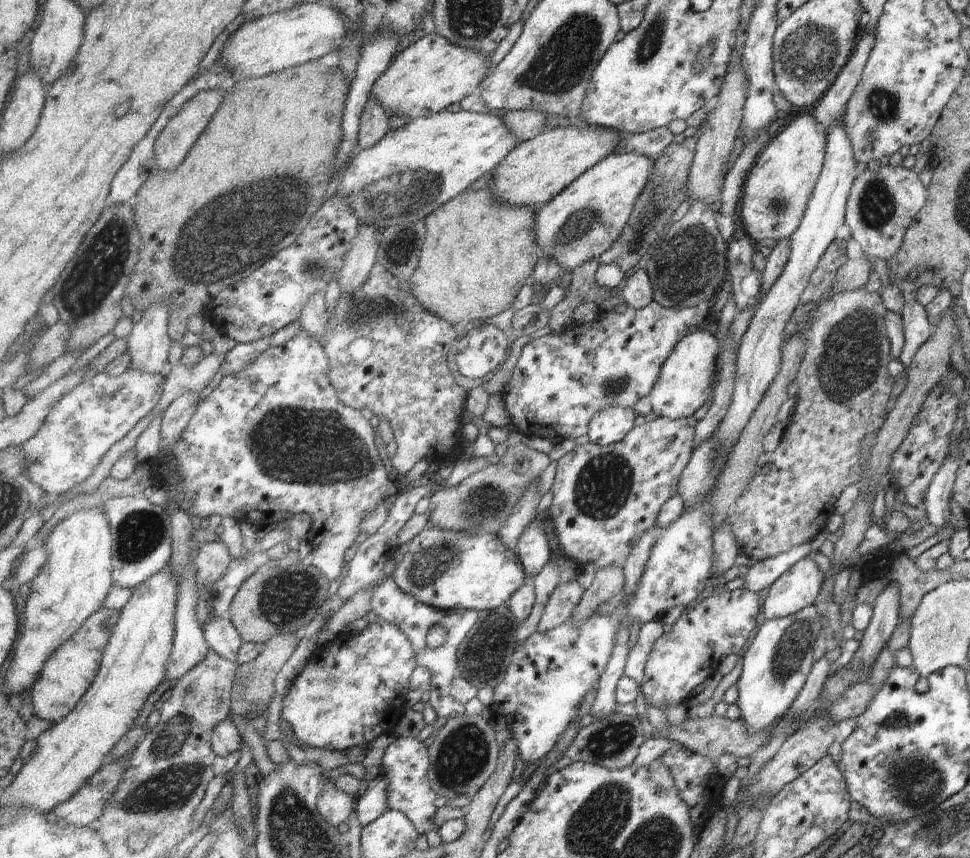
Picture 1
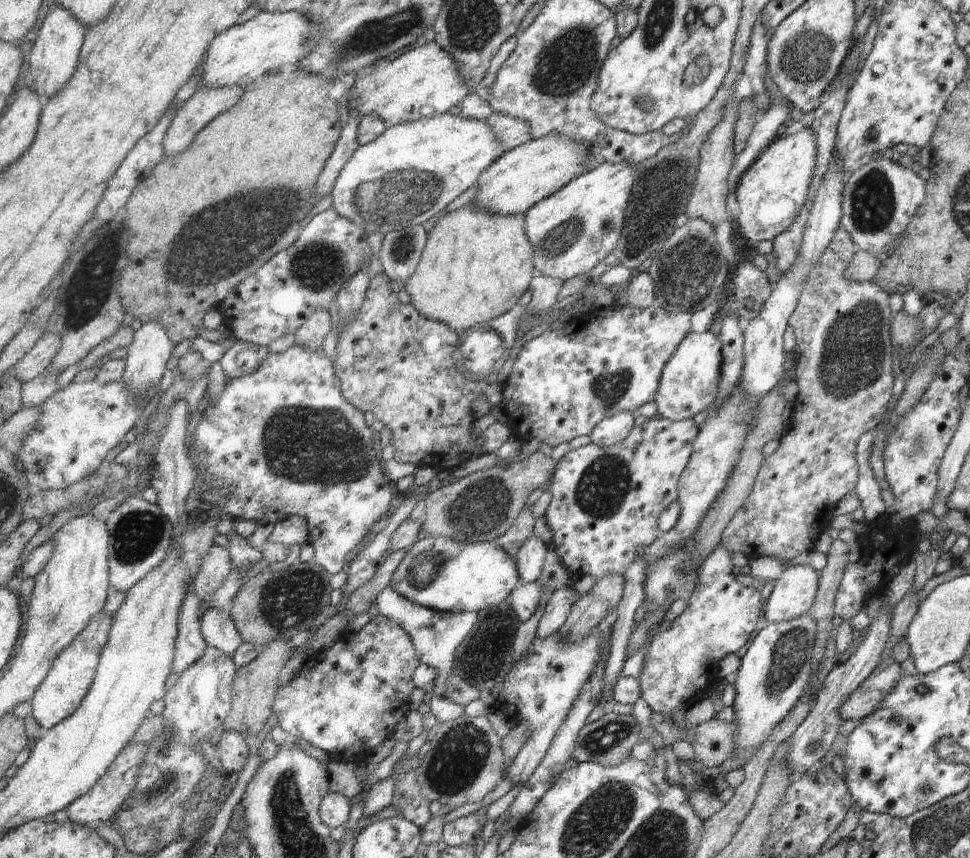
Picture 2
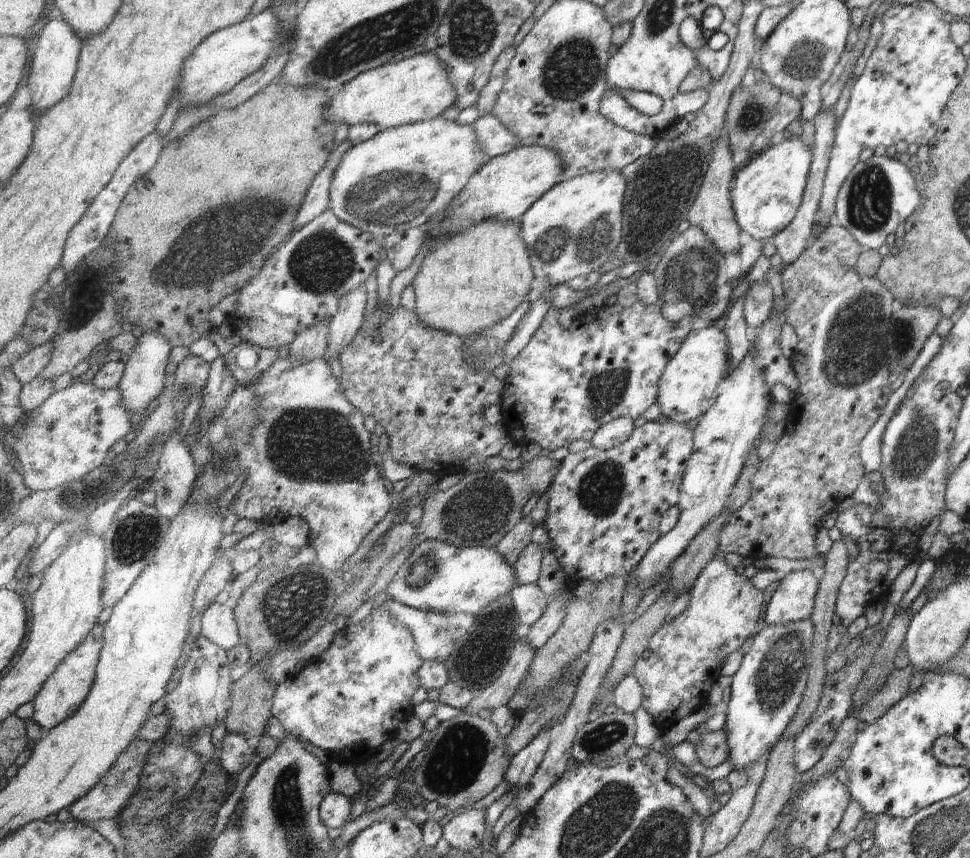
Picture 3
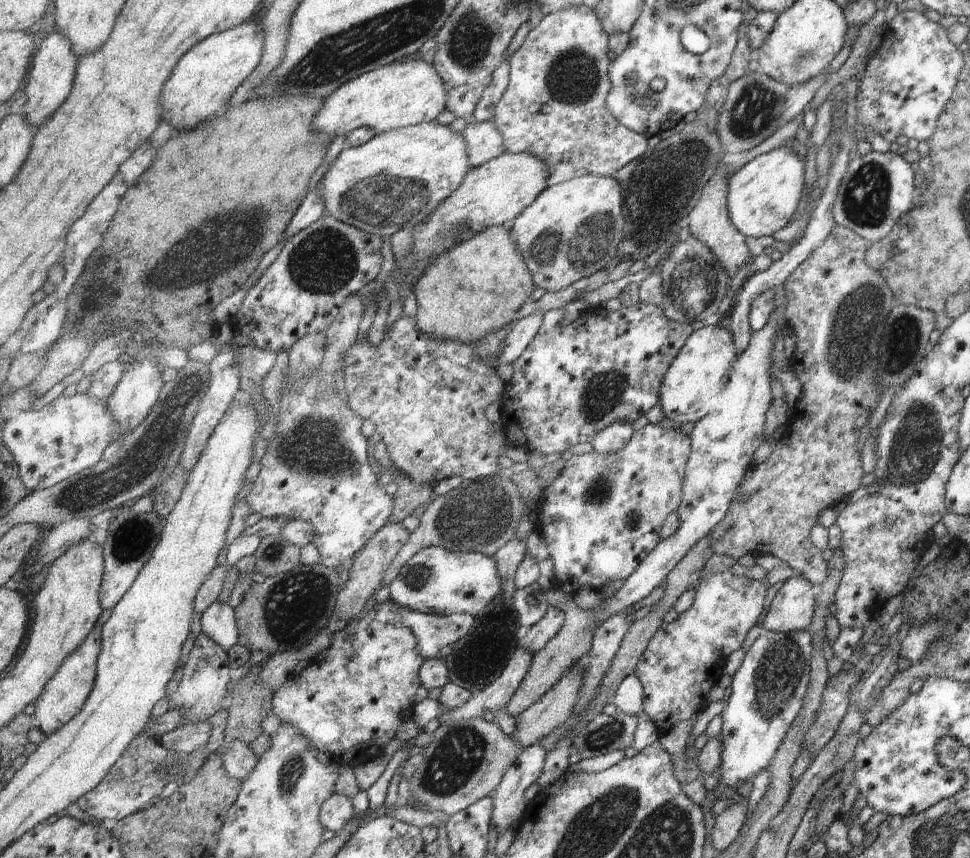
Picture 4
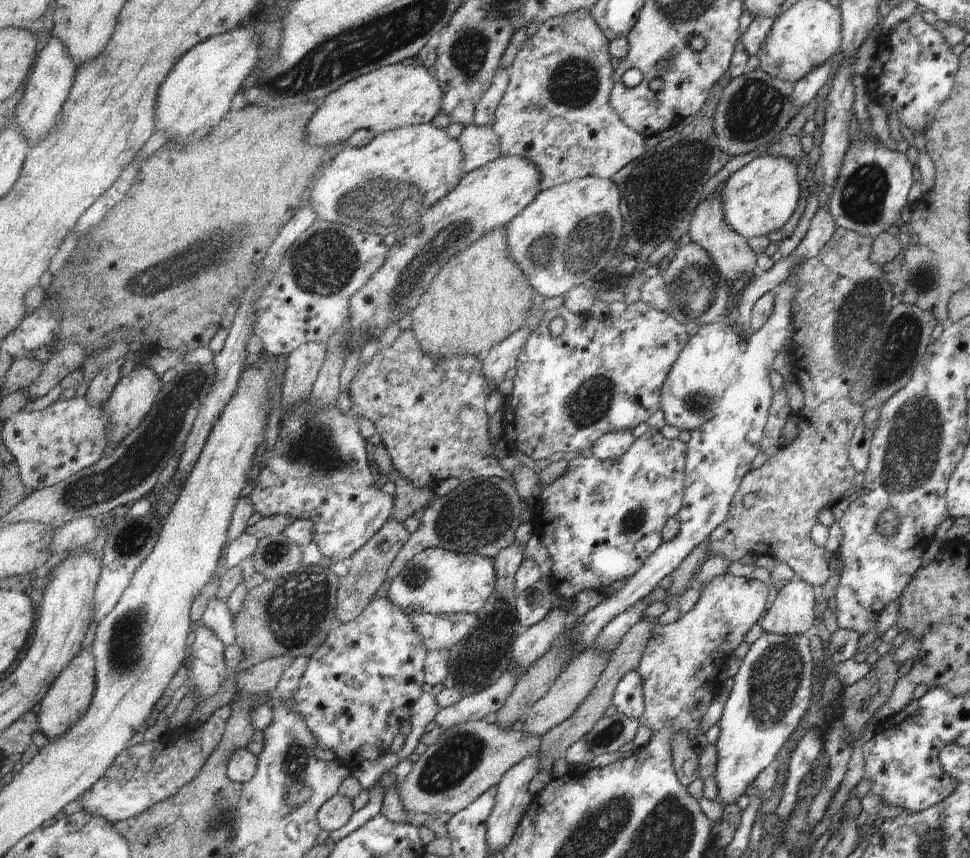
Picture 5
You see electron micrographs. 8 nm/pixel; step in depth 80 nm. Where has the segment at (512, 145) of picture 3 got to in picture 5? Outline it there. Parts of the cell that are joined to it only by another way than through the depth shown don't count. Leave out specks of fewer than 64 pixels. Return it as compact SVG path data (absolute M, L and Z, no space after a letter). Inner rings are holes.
M473 124L457 138L462 152L461 178L500 156L499 136L493 127L478 127Z

